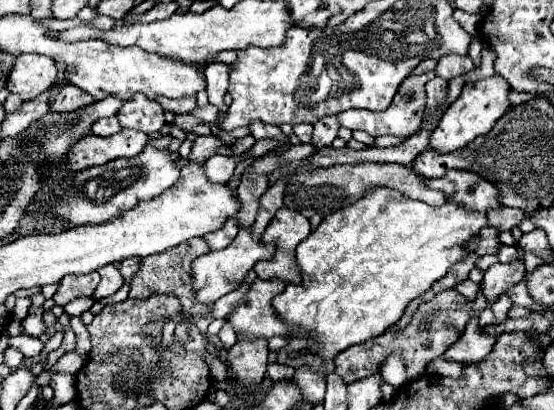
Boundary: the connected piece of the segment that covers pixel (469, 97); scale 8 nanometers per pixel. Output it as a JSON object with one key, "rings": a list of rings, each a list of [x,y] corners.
{"rings":[[[498,74],[492,76],[492,78],[482,78],[478,82],[466,84],[460,98],[450,104],[450,108],[442,116],[438,128],[430,136],[430,146],[436,152],[442,152],[442,154],[444,152],[454,152],[454,150],[460,150],[466,144],[470,144],[474,138],[478,138],[482,134],[488,134],[494,128],[494,124],[498,122],[498,118],[510,106],[508,90],[510,90],[510,86],[506,86],[506,80],[498,78]]]}

